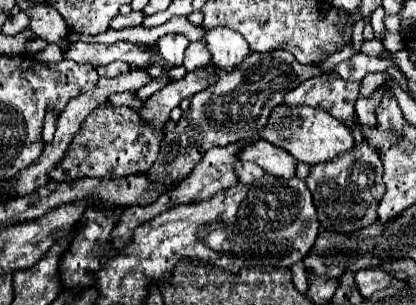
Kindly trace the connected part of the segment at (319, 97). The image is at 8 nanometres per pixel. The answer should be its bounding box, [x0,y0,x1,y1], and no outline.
[284,74,360,128]

